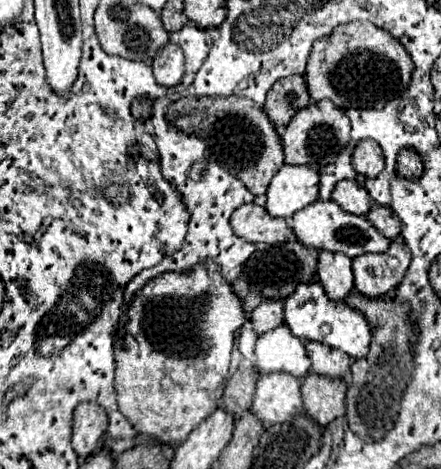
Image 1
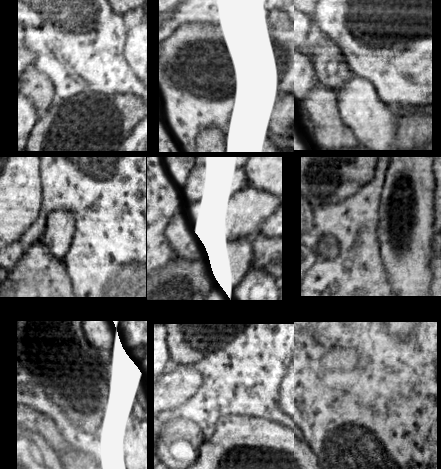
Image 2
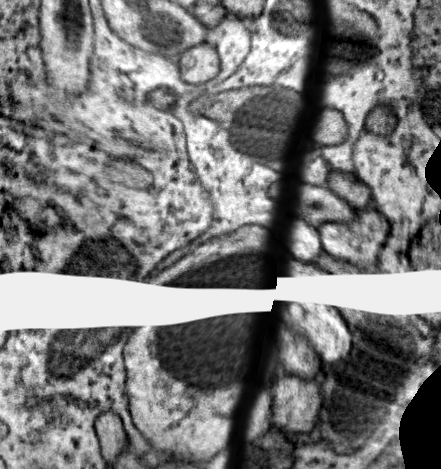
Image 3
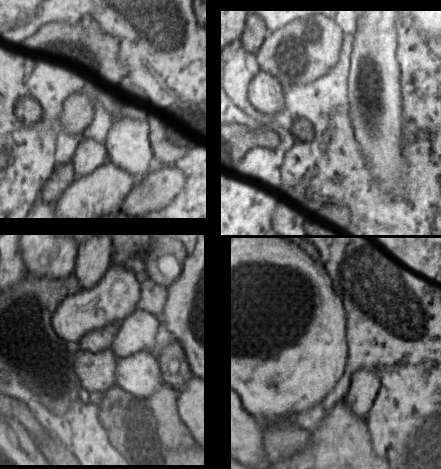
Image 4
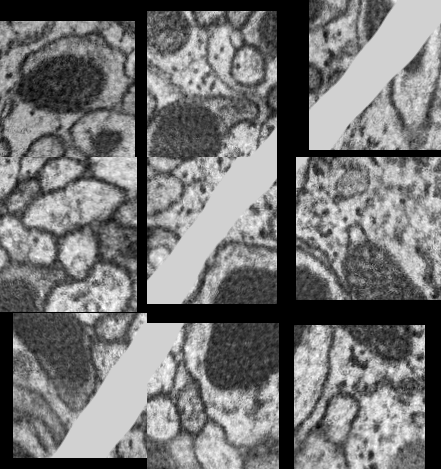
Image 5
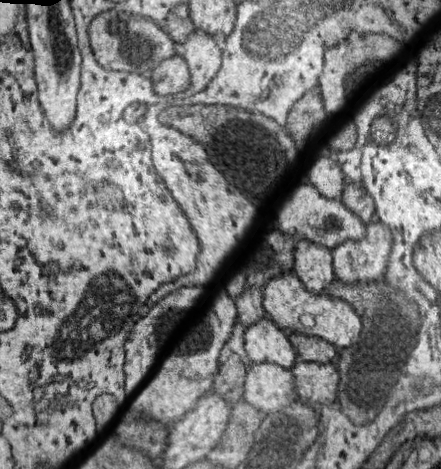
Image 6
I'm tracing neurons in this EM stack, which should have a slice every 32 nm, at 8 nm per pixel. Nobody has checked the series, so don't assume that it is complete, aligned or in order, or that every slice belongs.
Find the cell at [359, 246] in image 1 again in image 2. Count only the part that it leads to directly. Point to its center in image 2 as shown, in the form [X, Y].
[238, 215]

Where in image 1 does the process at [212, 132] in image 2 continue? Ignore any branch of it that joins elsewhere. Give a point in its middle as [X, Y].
[367, 160]

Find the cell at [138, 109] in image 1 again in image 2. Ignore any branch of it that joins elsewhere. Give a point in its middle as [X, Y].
[330, 248]

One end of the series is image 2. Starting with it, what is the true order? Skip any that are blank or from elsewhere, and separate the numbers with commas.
2, 4, 5, 3, 6, 1

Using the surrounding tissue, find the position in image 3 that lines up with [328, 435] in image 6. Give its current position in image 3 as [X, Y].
[302, 465]

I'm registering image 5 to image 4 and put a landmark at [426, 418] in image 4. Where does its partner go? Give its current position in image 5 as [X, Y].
[407, 441]

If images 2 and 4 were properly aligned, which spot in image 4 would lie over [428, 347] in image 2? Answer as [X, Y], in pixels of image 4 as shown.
[421, 205]

